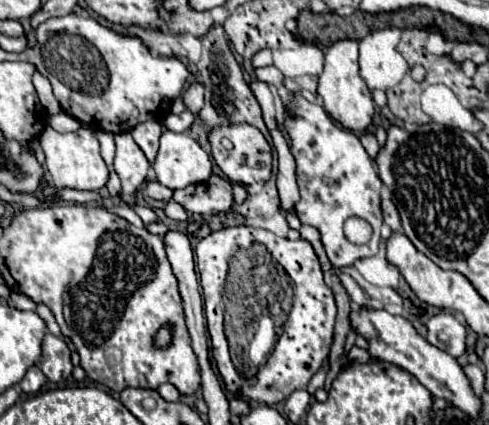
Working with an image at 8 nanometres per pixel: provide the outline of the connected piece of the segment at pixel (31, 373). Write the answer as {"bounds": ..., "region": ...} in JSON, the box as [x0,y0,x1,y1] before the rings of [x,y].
{"bounds":[20,367,46,393],"region":[[[30,367],[28,369],[28,373],[24,375],[24,379],[20,381],[20,387],[22,387],[22,391],[24,393],[38,393],[42,387],[44,387],[44,383],[46,383],[46,377],[44,377],[44,373],[40,371],[40,367]]]}

